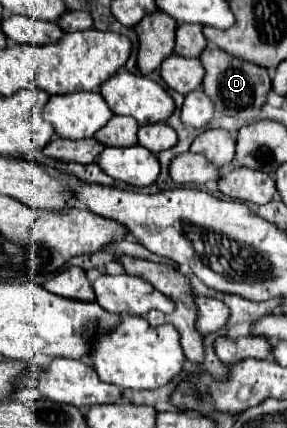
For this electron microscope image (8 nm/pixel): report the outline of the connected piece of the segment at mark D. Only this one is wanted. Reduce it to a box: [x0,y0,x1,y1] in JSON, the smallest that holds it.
[199,46,271,116]

